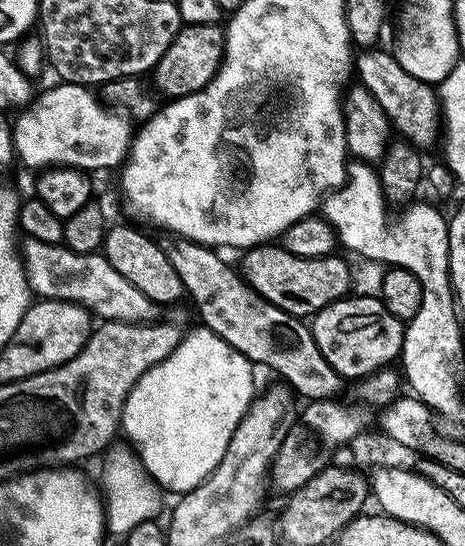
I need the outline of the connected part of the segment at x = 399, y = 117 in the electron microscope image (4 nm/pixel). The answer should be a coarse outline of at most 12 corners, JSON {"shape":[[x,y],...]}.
{"shape":[[365,49],[355,75],[392,130],[418,149],[438,142],[438,92],[393,53]]}

